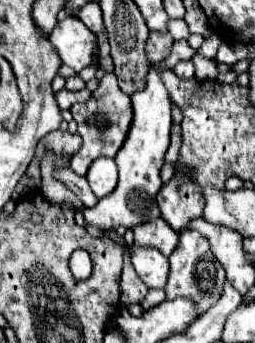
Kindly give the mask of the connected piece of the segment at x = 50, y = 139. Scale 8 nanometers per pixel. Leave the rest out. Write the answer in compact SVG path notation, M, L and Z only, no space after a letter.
M55 130L55 132L47 134L47 136L39 142L39 146L37 146L37 156L41 158L41 154L43 154L45 148L51 148L57 156L59 156L59 154L71 156L71 154L75 154L75 152L79 150L79 146L81 146L79 134L69 134L69 132Z

